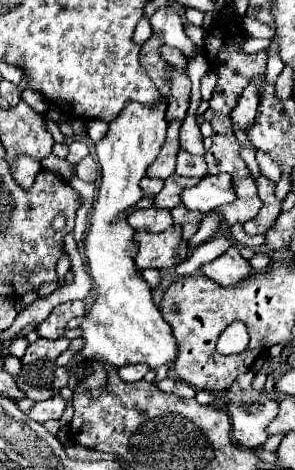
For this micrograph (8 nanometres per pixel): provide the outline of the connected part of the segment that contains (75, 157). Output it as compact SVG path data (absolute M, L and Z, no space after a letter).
M74 140L69 145L69 153L66 160L71 164L79 163L83 158L89 154L87 145L82 140Z

